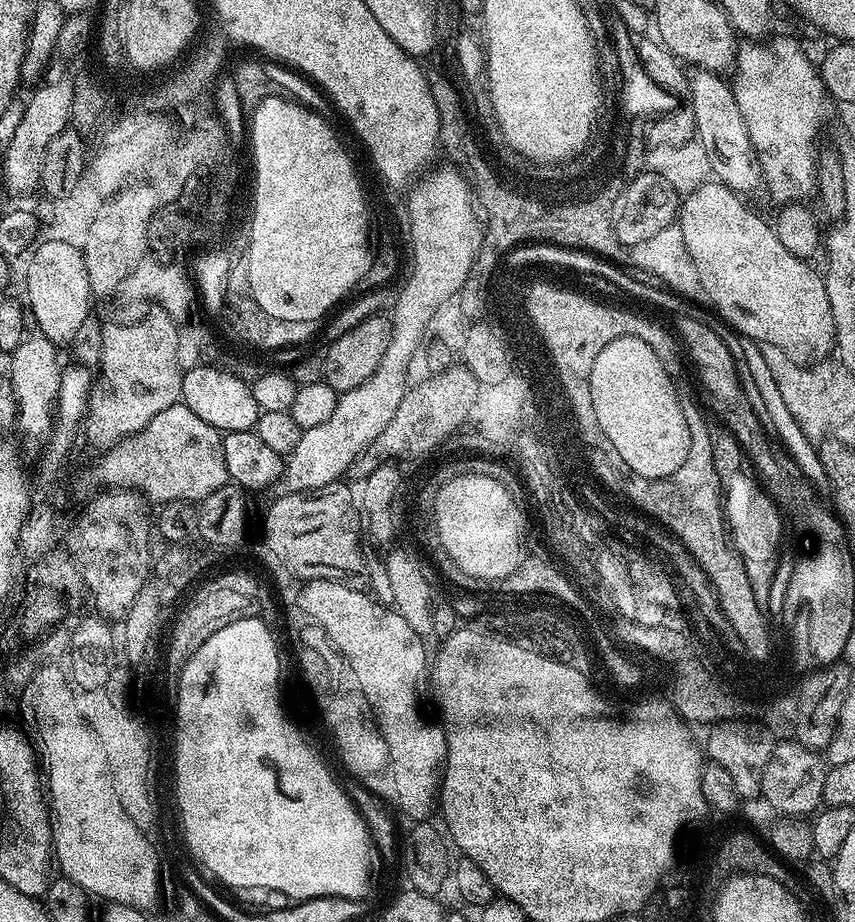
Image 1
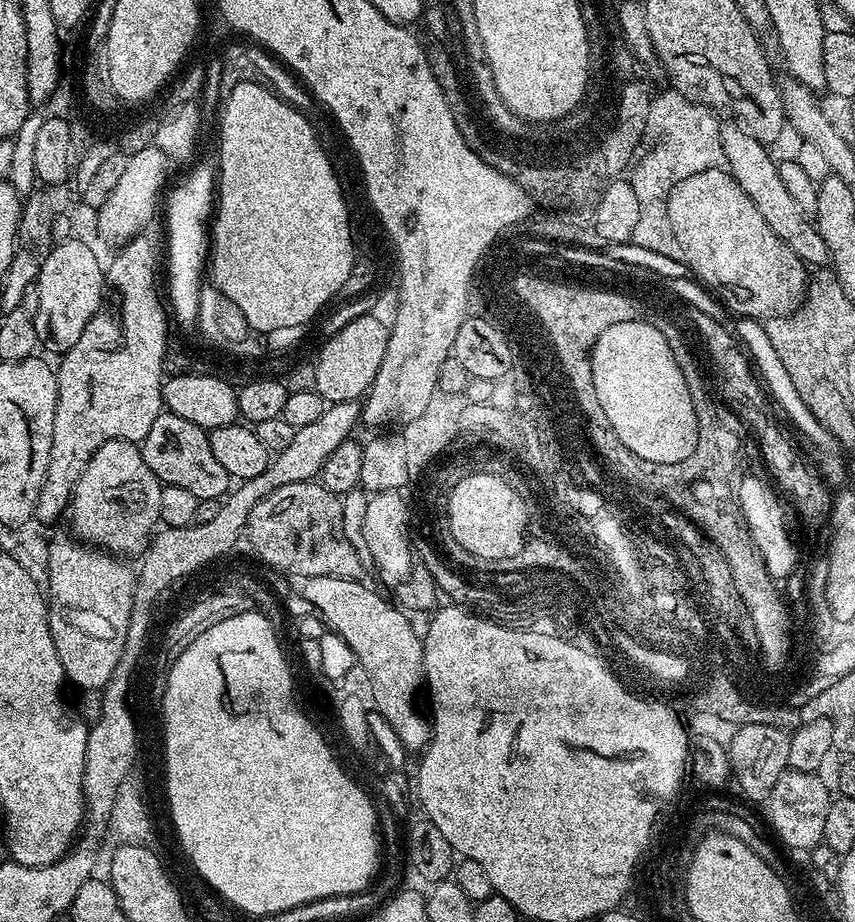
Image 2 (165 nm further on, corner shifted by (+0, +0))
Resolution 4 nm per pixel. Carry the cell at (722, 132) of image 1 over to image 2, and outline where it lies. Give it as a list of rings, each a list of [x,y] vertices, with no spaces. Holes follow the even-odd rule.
[[[725,123],[720,129],[721,146],[727,171],[732,173],[738,186],[742,186],[742,190],[746,190],[750,202],[754,202],[754,206],[758,206],[758,214],[762,214],[766,226],[770,226],[770,230],[774,230],[774,234],[778,234],[778,238],[782,238],[782,242],[786,242],[786,246],[790,246],[790,250],[794,250],[794,254],[798,254],[798,258],[804,261],[805,265],[827,265],[830,257],[826,242],[822,242],[822,234],[816,228],[815,223],[805,213],[800,212],[798,206],[794,206],[794,198],[790,198],[786,186],[780,181],[777,161],[775,159],[772,161],[768,157],[769,149],[758,143],[739,124],[728,123],[728,125]]]

